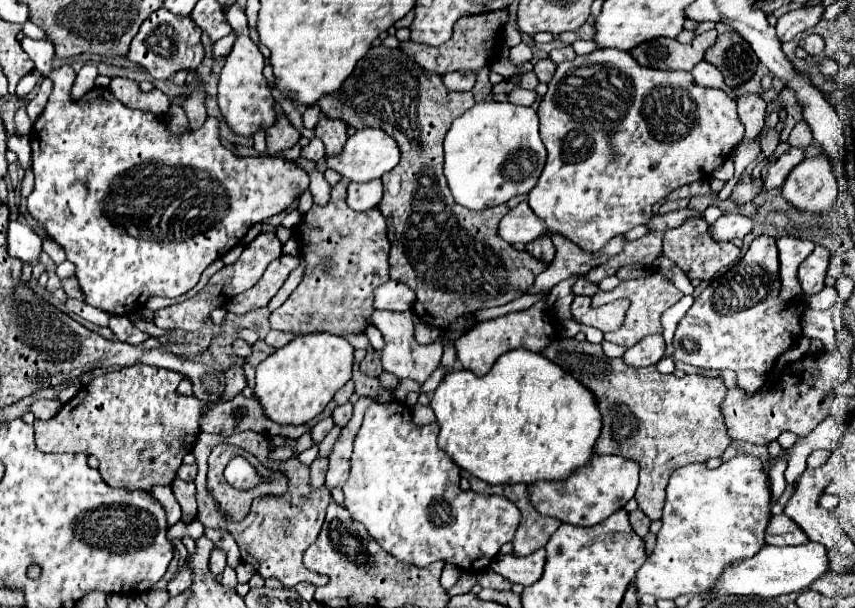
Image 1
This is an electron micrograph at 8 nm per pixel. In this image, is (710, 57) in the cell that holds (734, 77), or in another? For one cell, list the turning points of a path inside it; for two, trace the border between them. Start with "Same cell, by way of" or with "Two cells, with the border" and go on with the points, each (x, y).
Same cell, by way of (726, 64)

